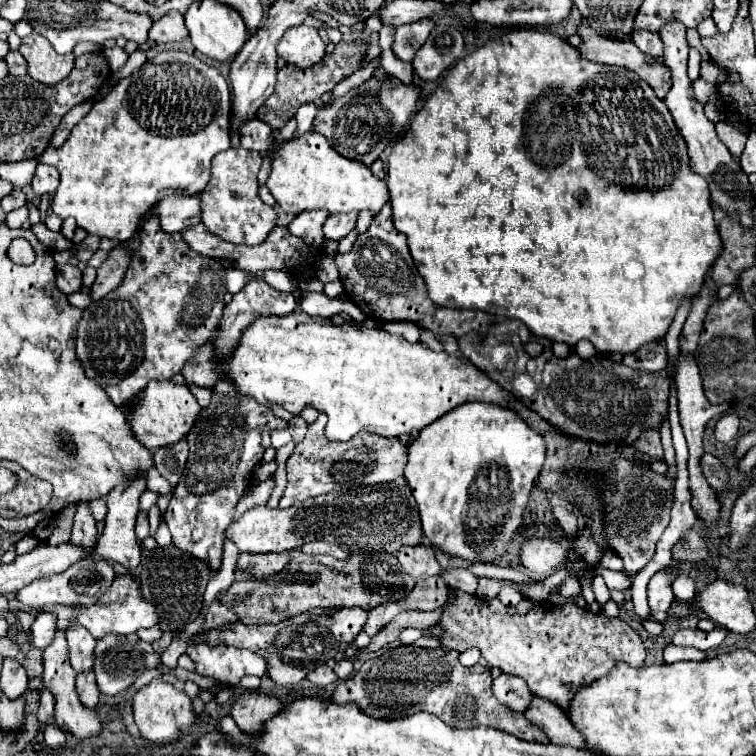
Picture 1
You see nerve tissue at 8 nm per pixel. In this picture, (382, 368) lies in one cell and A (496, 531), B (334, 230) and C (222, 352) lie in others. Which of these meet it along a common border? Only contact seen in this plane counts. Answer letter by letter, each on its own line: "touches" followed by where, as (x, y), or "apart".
A: touches (457, 407)
B: apart
C: touches (242, 335)

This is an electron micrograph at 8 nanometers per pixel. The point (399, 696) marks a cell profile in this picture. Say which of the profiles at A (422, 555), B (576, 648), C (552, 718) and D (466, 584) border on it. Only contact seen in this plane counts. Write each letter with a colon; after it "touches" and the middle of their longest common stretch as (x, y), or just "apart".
A: apart
B: touches (450, 649)
C: touches (536, 726)
D: apart

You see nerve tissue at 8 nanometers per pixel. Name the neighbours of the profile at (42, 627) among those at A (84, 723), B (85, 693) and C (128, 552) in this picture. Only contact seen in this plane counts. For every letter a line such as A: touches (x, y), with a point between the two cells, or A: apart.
A: touches (51, 641)
B: apart
C: apart

